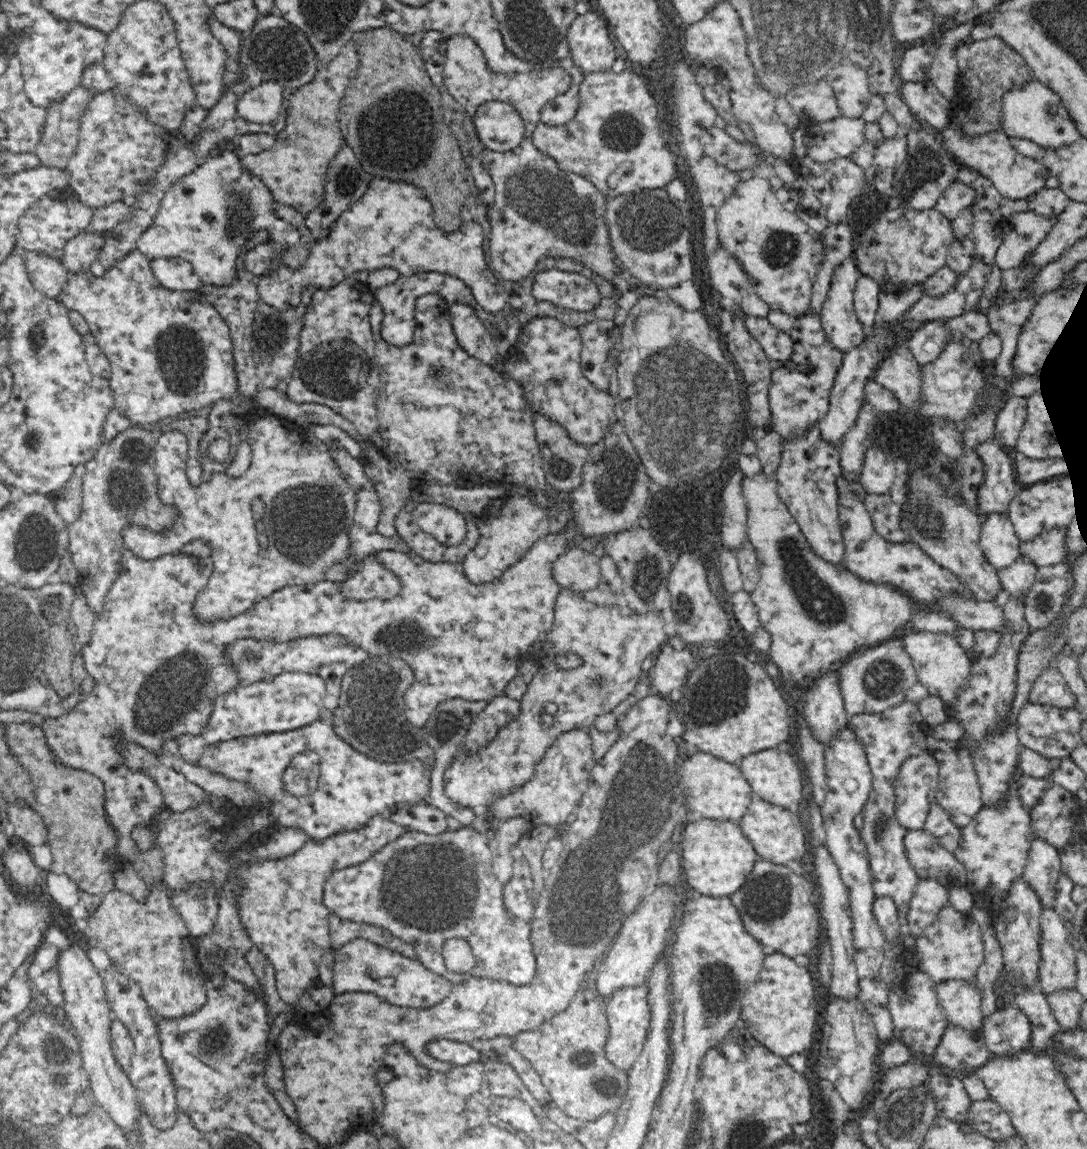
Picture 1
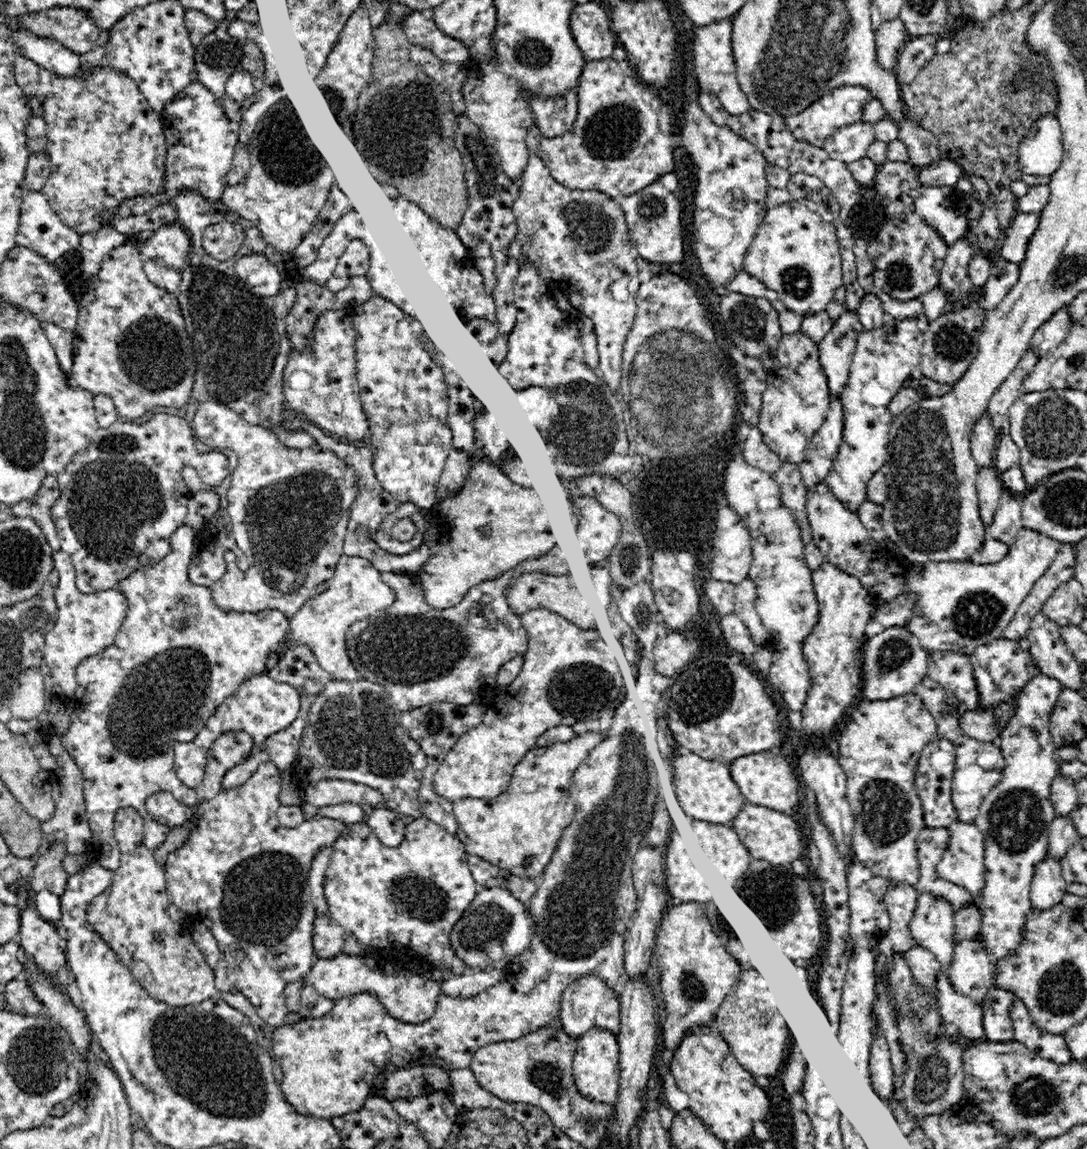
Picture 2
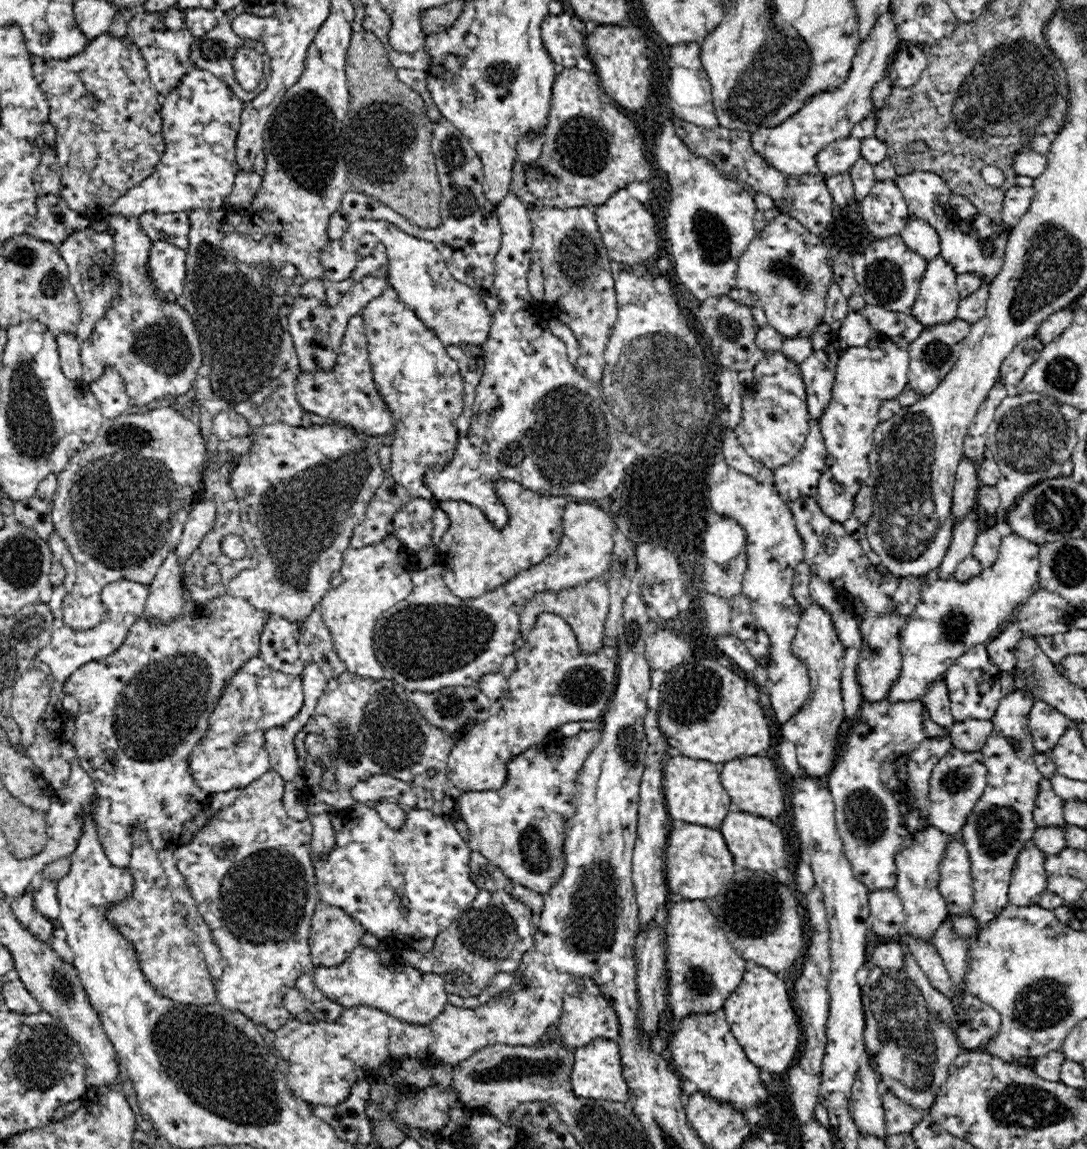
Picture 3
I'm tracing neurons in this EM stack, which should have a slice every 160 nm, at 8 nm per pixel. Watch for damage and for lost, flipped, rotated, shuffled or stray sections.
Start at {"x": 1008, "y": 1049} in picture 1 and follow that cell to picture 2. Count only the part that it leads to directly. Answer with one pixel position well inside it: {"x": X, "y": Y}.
{"x": 997, "y": 1023}

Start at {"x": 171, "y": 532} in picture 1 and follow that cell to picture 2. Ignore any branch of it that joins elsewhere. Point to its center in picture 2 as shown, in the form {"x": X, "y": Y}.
{"x": 289, "y": 510}

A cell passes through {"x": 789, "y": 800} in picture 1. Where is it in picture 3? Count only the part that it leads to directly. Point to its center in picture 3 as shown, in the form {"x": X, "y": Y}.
{"x": 754, "y": 784}

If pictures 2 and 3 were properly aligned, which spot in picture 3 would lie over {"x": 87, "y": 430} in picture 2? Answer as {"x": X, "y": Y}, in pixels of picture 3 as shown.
{"x": 98, "y": 424}

